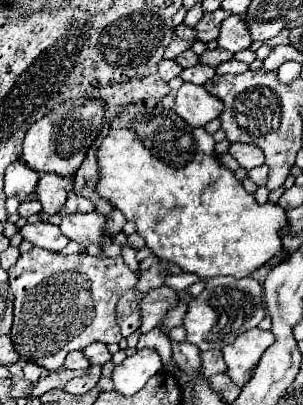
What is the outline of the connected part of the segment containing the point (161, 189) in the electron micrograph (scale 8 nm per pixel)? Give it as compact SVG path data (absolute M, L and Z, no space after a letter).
M135 96L131 98L131 106L125 106L125 112L117 114L111 120L111 128L101 146L97 151L97 166L99 166L99 180L95 184L95 192L107 200L113 208L119 208L127 220L133 220L137 226L137 234L141 238L145 238L147 246L151 248L151 252L161 258L167 260L171 264L177 264L183 272L193 272L201 278L213 278L213 276L235 276L235 278L245 278L249 276L253 270L261 268L267 260L271 260L275 254L283 256L283 246L281 246L281 236L279 230L283 230L285 224L285 210L277 204L257 204L255 196L249 194L243 184L235 178L235 174L231 170L223 167L219 156L215 154L215 140L213 136L205 130L205 128L197 128L197 138L195 138L195 128L189 126L187 122L183 122L183 118L179 118L173 110L165 110L161 106L161 102L143 102L143 96Z

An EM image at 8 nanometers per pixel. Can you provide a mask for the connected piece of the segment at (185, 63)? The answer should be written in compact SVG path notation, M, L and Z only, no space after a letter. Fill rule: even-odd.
M187 50L187 52L179 54L179 56L175 58L175 62L177 62L181 68L191 68L191 66L199 64L199 56L197 56L197 54L193 54L191 50Z

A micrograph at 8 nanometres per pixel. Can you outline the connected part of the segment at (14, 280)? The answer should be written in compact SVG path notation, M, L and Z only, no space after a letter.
M31 248L31 252L21 254L17 264L9 270L9 286L15 296L11 340L19 358L47 370L59 370L65 356L73 350L83 350L91 342L119 342L121 330L117 326L117 302L137 282L137 274L127 268L123 258L93 258L85 252L63 256L59 252L49 252L43 248Z

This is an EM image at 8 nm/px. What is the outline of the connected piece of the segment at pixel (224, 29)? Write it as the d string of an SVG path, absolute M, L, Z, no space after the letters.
M231 14L229 18L225 18L219 30L217 42L219 42L219 48L229 50L233 54L239 50L247 50L251 46L251 36L245 20L239 18L239 14Z

